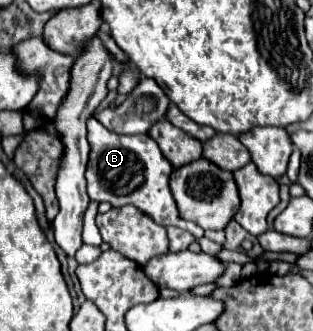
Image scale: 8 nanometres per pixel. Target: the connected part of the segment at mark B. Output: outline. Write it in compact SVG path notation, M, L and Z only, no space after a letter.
M94 116L88 120L88 142L90 142L90 160L86 170L88 180L88 196L90 200L110 202L112 206L134 204L142 212L150 214L160 226L178 226L188 230L196 240L204 236L204 230L192 222L180 218L176 210L176 202L168 188L168 178L172 172L172 164L164 158L158 144L148 134L116 134L102 126Z

